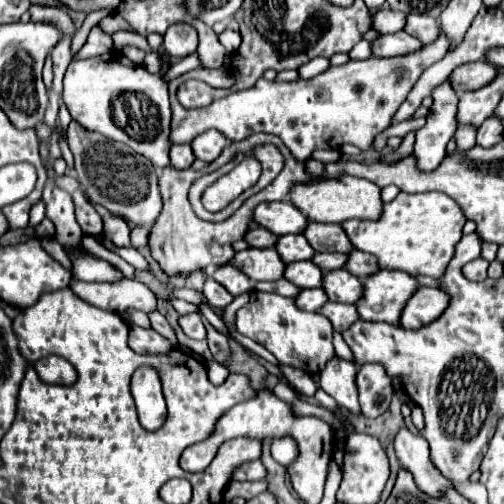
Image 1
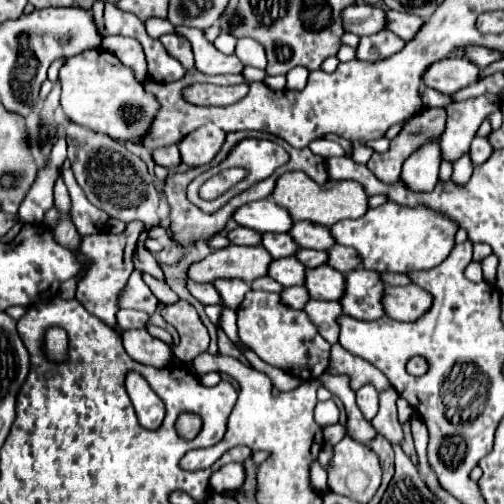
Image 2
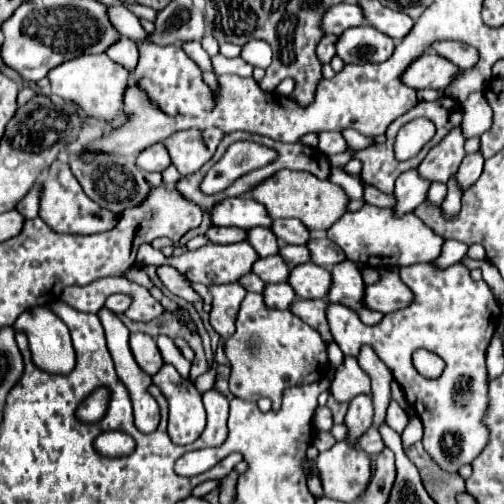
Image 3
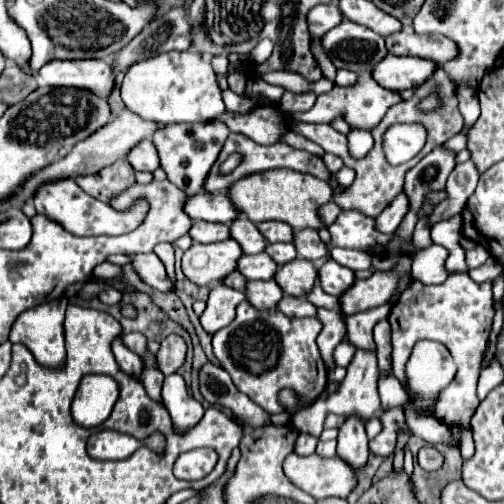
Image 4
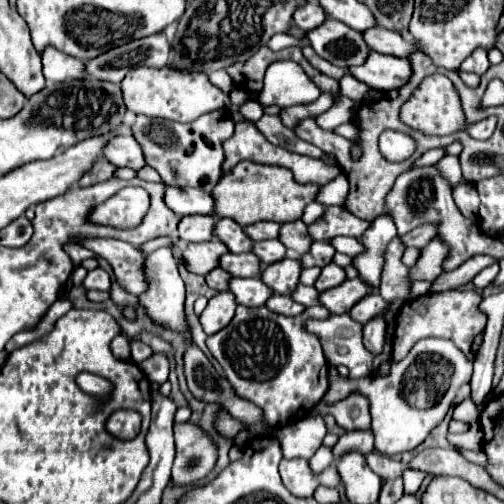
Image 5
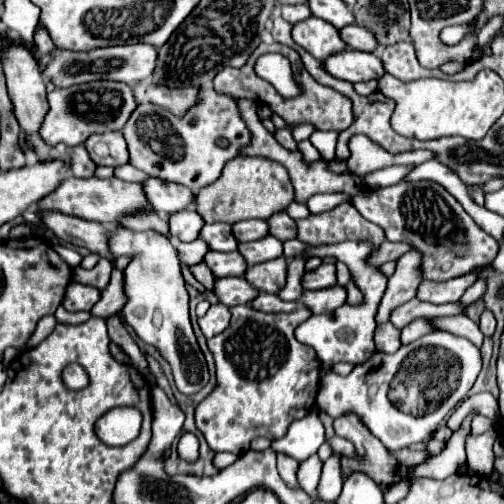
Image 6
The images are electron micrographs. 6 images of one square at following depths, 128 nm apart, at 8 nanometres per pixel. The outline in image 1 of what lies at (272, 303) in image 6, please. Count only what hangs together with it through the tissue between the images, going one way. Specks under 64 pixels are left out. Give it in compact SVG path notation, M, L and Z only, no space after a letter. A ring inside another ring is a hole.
M328 302L320 312L322 312L324 316L328 316L328 320L332 320L334 330L338 330L338 332L344 332L348 326L352 326L352 324L360 318L356 306L352 306L352 304Z

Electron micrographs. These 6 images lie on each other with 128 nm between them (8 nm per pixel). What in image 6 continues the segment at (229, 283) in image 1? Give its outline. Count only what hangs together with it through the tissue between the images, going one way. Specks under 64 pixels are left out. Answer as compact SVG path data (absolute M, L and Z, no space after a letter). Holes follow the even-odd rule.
M220 302L212 304L208 308L208 312L202 318L198 318L198 324L202 328L202 334L206 338L212 338L212 336L216 336L216 334L220 334L220 332L224 332L228 328L228 324L230 324L230 308L220 304Z

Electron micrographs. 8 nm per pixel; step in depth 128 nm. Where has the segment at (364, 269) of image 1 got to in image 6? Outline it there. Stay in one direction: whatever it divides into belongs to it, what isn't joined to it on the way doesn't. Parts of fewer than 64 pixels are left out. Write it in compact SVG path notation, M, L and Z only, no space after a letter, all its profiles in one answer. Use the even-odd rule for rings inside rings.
M280 212L280 216L272 216L272 220L268 220L268 224L270 224L270 234L282 242L292 240L298 234L296 222L286 212Z

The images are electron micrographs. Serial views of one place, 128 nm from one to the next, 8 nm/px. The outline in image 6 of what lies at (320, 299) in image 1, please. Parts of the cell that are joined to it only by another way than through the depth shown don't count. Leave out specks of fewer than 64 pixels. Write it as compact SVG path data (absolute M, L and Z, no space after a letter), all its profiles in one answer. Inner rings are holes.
M216 278L214 292L218 300L226 306L238 306L238 304L250 304L260 292L248 284L246 278Z

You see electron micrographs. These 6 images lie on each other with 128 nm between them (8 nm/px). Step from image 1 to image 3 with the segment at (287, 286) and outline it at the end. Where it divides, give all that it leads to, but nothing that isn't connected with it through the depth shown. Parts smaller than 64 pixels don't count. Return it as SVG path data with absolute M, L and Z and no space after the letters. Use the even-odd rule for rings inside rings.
M248 274L240 278L240 284L248 290L248 292L262 292L266 288L266 282L262 282L256 274Z

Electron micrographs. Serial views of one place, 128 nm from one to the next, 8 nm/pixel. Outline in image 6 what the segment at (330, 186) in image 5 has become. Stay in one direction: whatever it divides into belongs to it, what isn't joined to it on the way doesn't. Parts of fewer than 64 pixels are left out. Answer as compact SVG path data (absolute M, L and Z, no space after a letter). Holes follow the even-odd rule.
M338 192L338 194L316 194L312 196L306 204L310 208L312 214L320 214L320 212L326 212L326 210L332 210L334 206L338 204L344 204L344 202L350 202L352 196L344 194L344 192Z

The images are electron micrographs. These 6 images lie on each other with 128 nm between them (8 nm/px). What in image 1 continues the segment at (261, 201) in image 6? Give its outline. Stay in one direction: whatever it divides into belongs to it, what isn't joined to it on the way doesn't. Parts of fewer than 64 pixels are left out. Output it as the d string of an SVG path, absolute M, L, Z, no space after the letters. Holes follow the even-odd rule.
M342 176L336 180L326 180L314 186L306 184L296 184L290 192L290 200L294 202L296 208L300 208L310 220L314 222L344 222L350 218L360 218L360 220L378 220L382 216L382 198L380 198L380 188L374 182L368 182L364 178L356 176Z

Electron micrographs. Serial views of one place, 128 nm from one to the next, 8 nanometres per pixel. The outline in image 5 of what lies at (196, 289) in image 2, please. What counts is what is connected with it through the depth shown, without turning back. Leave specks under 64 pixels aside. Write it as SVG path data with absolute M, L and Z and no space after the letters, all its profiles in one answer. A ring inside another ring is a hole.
M100 238L100 240L84 240L84 248L94 250L100 258L108 260L114 268L114 274L118 282L130 292L130 294L142 294L148 288L146 272L144 272L144 260L146 254L140 248L134 248L128 242Z

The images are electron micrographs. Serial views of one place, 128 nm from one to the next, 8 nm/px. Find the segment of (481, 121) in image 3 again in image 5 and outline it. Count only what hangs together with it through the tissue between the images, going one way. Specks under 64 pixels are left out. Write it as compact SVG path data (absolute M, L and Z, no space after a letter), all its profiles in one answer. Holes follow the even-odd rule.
M434 148L434 150L428 150L424 156L420 156L420 160L416 160L414 166L432 166L444 156L446 156L446 148Z

